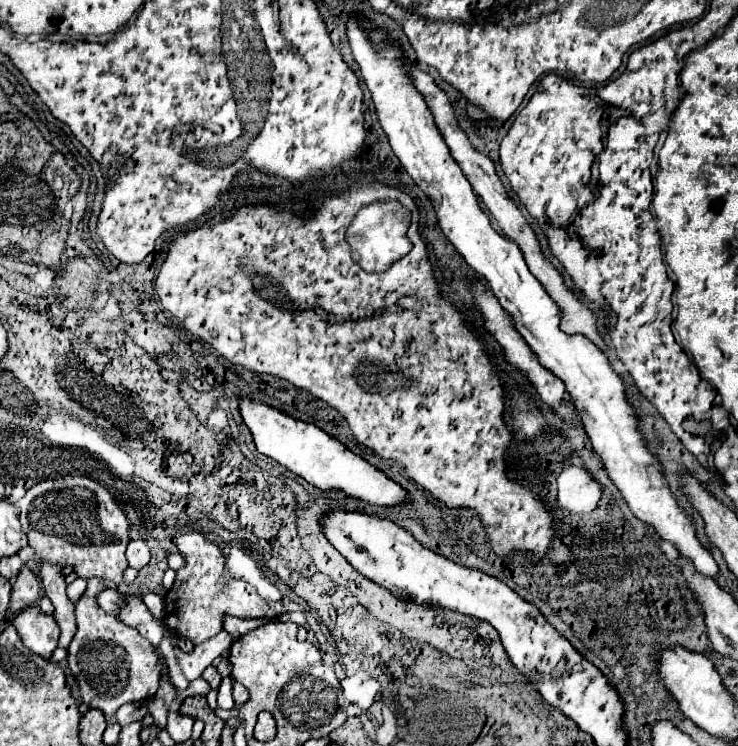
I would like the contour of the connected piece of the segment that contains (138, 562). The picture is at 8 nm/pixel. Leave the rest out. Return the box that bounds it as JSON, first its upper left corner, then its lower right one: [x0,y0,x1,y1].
[127,541,149,569]

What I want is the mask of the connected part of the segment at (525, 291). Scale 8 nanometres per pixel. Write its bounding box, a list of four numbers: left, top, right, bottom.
[347,15,719,577]

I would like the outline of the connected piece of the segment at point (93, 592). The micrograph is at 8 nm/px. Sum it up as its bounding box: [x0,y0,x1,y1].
[67,579,161,715]

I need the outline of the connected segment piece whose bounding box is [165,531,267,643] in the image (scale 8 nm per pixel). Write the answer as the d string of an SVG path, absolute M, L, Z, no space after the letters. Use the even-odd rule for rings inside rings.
M197 531L181 533L175 539L179 553L185 557L185 567L177 571L175 587L165 595L165 625L169 631L177 635L189 637L193 643L203 643L215 637L223 629L223 615L241 617L241 603L249 603L249 617L265 617L267 603L257 595L255 587L251 587L243 579L223 577L223 555ZM215 561L215 563L213 563ZM215 565L215 569L211 569ZM219 567L219 569L217 569Z

